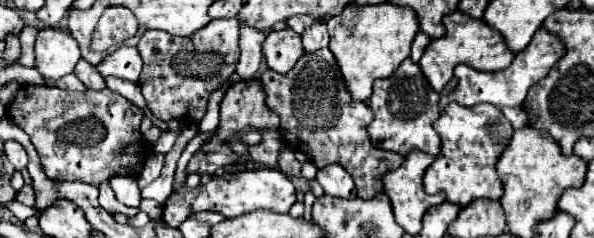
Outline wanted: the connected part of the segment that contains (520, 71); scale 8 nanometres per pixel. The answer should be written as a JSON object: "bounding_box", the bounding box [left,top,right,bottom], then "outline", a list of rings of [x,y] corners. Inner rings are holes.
{"bounding_box":[445,27,565,107],"outline":[[[543,27],[535,33],[533,41],[529,43],[529,47],[521,53],[515,55],[513,63],[503,69],[503,71],[495,71],[495,73],[481,73],[481,71],[473,71],[471,67],[465,67],[465,65],[457,65],[455,67],[455,77],[459,79],[459,85],[455,87],[455,91],[451,91],[445,101],[451,103],[459,103],[459,105],[465,105],[465,107],[473,107],[473,105],[479,105],[479,103],[491,103],[491,105],[497,105],[497,107],[519,107],[525,97],[527,97],[527,91],[537,83],[541,81],[549,69],[565,55],[565,45],[561,43],[561,39],[555,35],[555,33],[549,33],[549,31],[543,31]]]}

